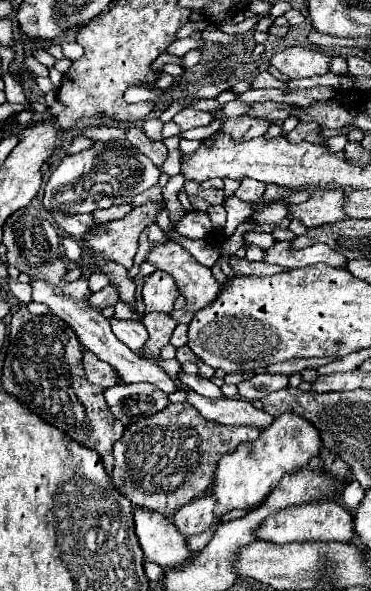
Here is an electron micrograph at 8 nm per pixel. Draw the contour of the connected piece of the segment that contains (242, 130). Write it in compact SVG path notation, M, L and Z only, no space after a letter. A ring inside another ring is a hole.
M244 114L244 116L228 118L224 122L222 132L228 132L234 140L250 140L250 138L264 136L270 124L272 124L272 120L264 120L264 118Z

